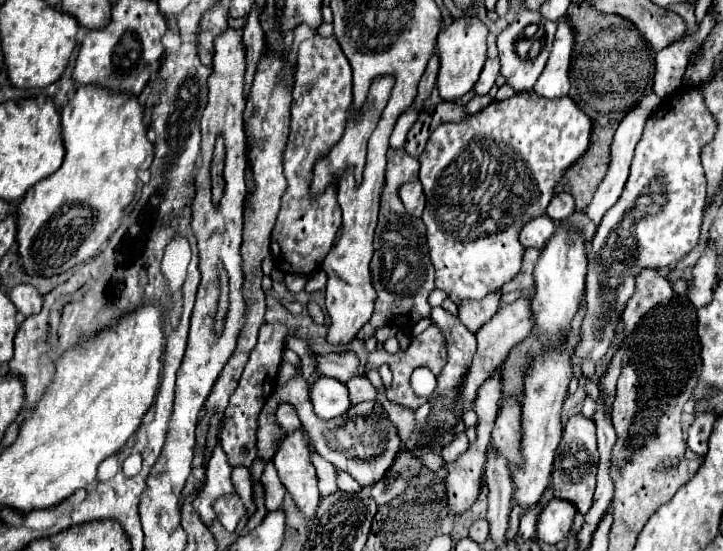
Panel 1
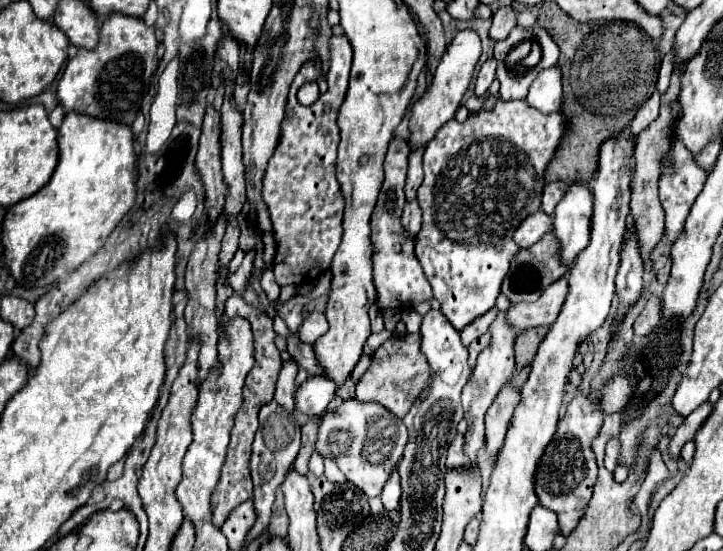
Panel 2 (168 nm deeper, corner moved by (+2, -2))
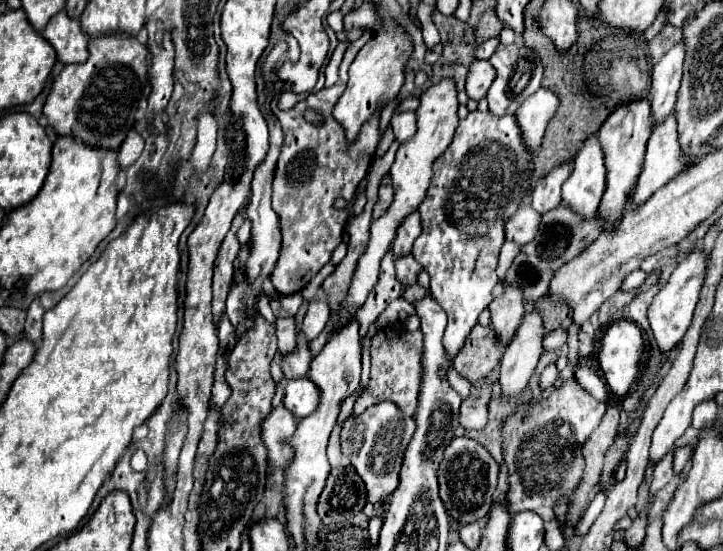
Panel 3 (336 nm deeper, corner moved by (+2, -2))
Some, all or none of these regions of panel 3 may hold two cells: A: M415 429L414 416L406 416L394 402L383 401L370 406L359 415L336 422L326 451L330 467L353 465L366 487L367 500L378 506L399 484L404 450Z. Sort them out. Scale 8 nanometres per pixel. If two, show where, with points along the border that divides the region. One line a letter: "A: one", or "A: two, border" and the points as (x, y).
A: two, border (344, 421), (341, 424), (339, 440), (341, 450), (349, 458), (350, 464)

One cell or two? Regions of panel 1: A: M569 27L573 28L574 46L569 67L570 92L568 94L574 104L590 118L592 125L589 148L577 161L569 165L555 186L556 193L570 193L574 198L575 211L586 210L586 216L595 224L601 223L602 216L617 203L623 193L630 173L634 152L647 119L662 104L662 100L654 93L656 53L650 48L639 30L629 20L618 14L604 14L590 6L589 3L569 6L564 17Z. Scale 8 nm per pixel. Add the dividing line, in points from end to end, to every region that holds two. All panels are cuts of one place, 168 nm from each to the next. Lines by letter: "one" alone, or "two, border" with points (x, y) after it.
A: two, border (651, 93), (619, 122), (609, 146), (610, 159), (606, 174), (586, 209)

